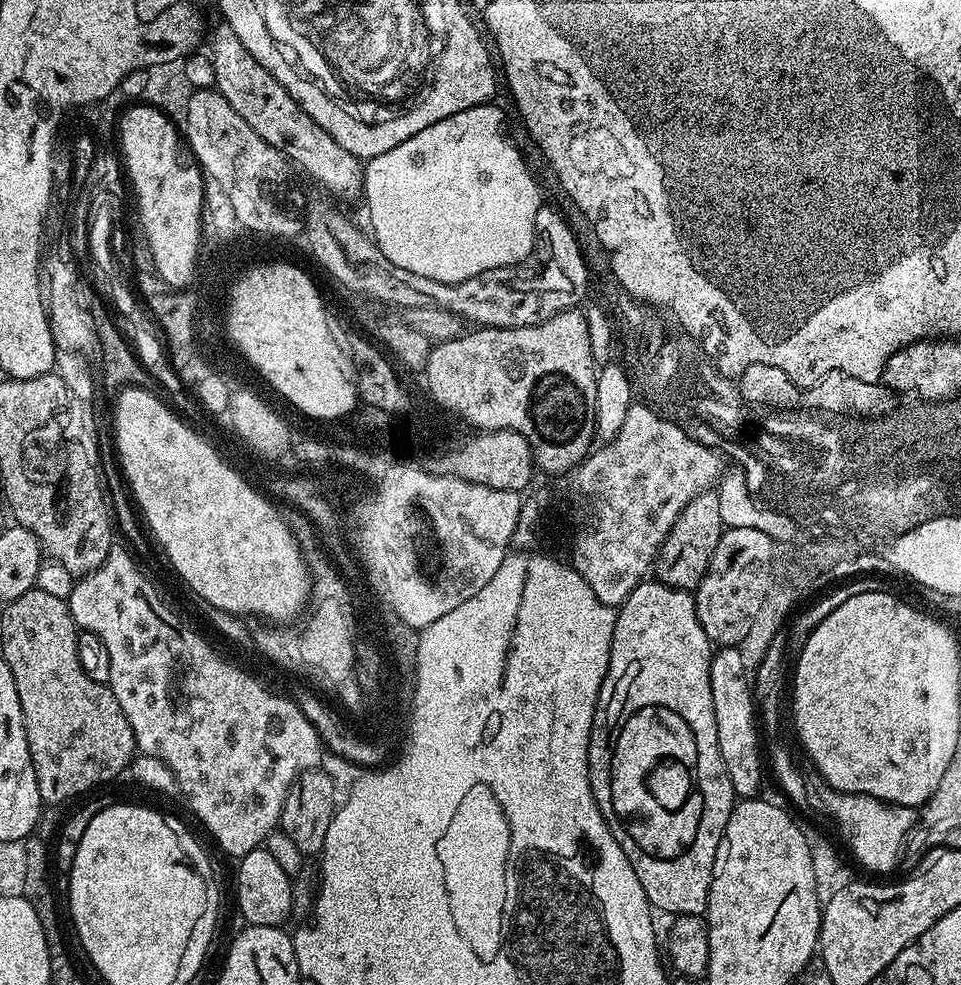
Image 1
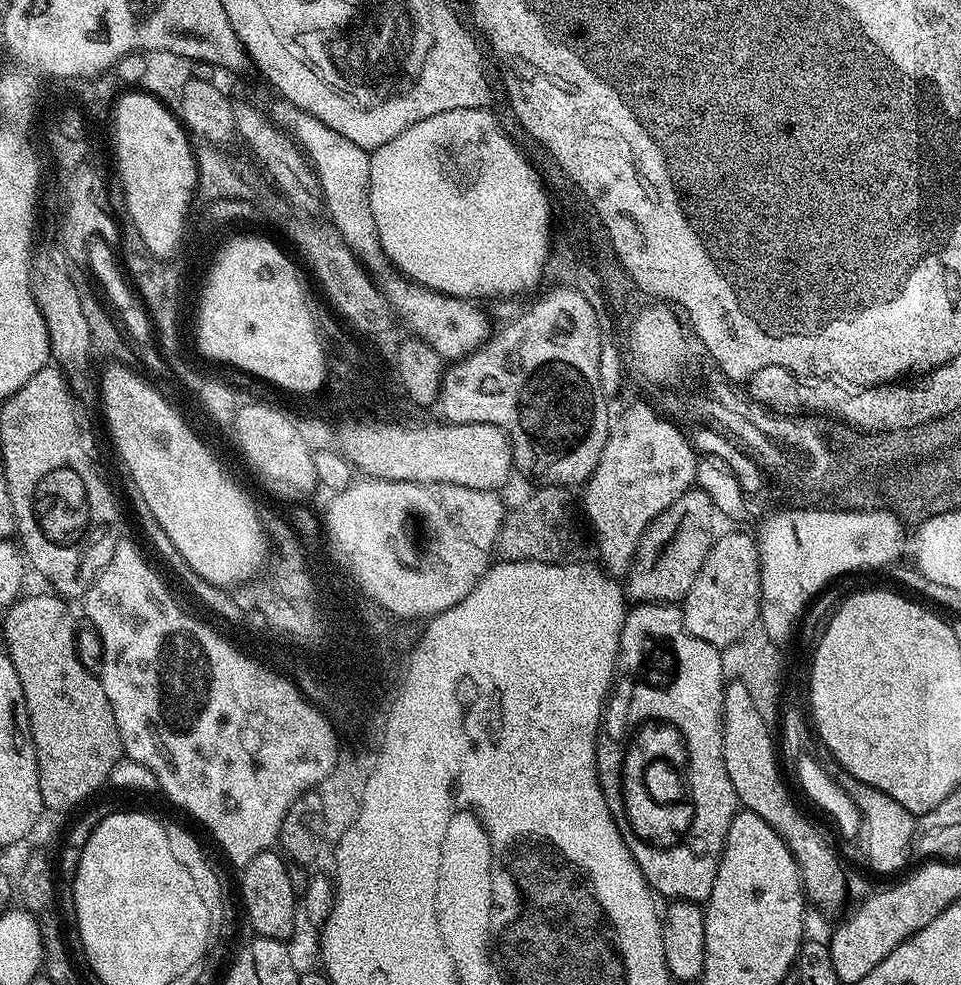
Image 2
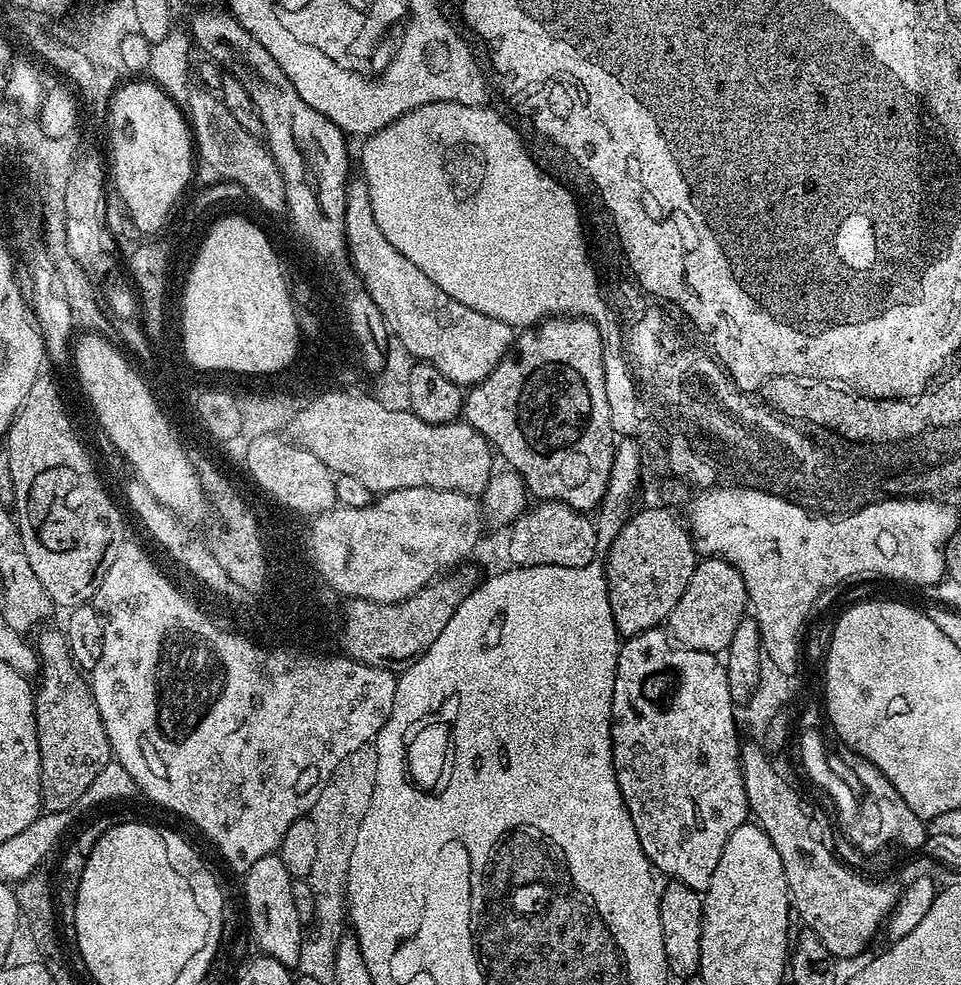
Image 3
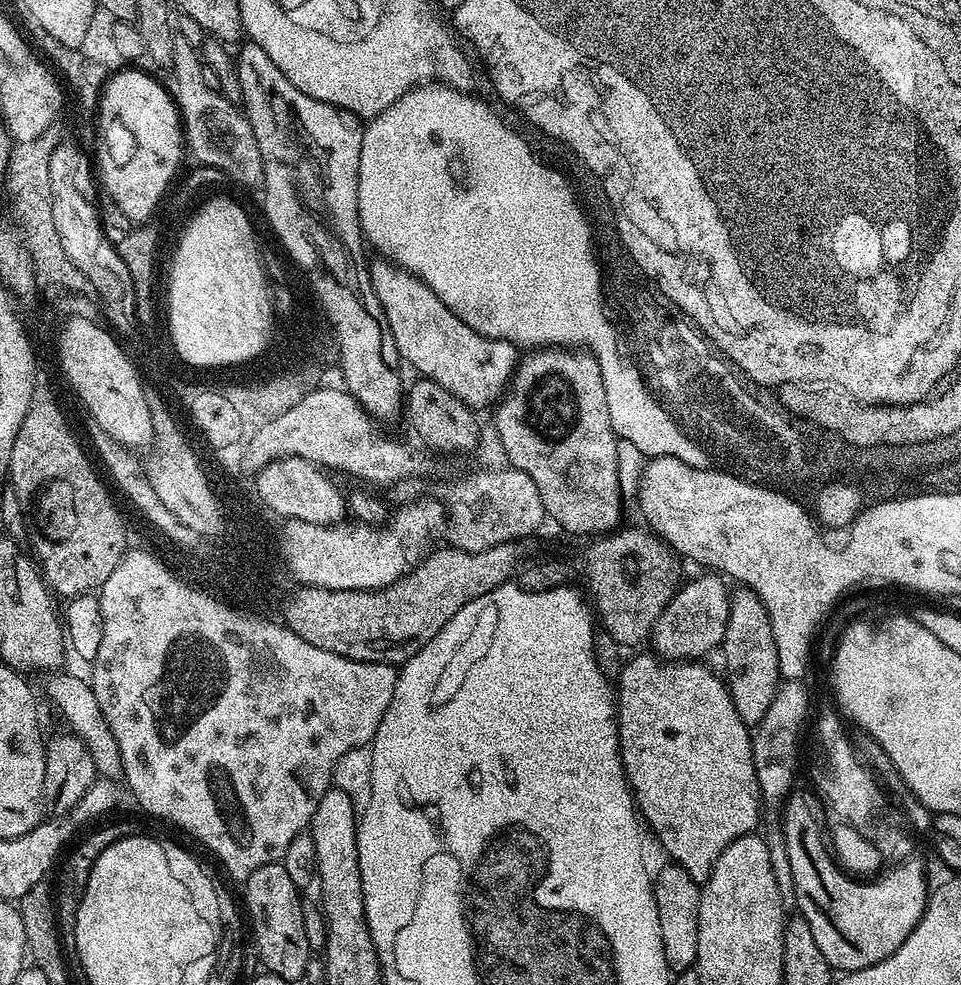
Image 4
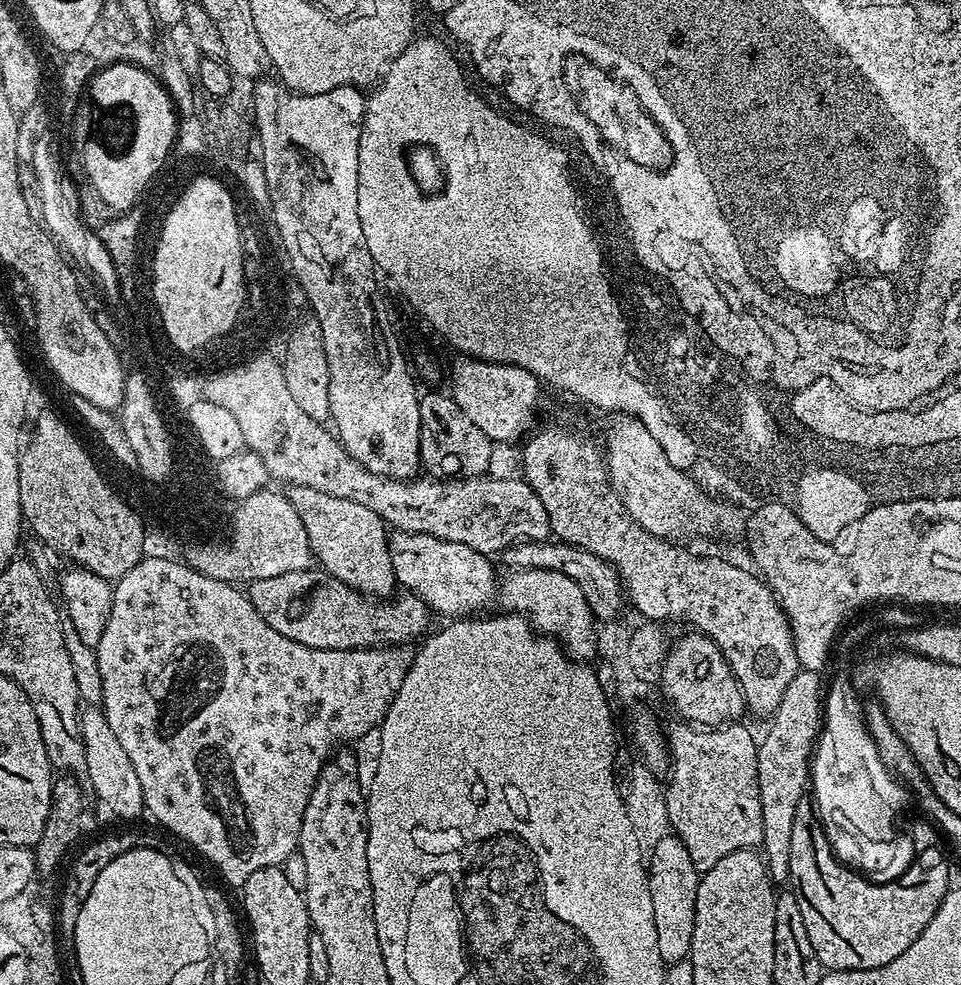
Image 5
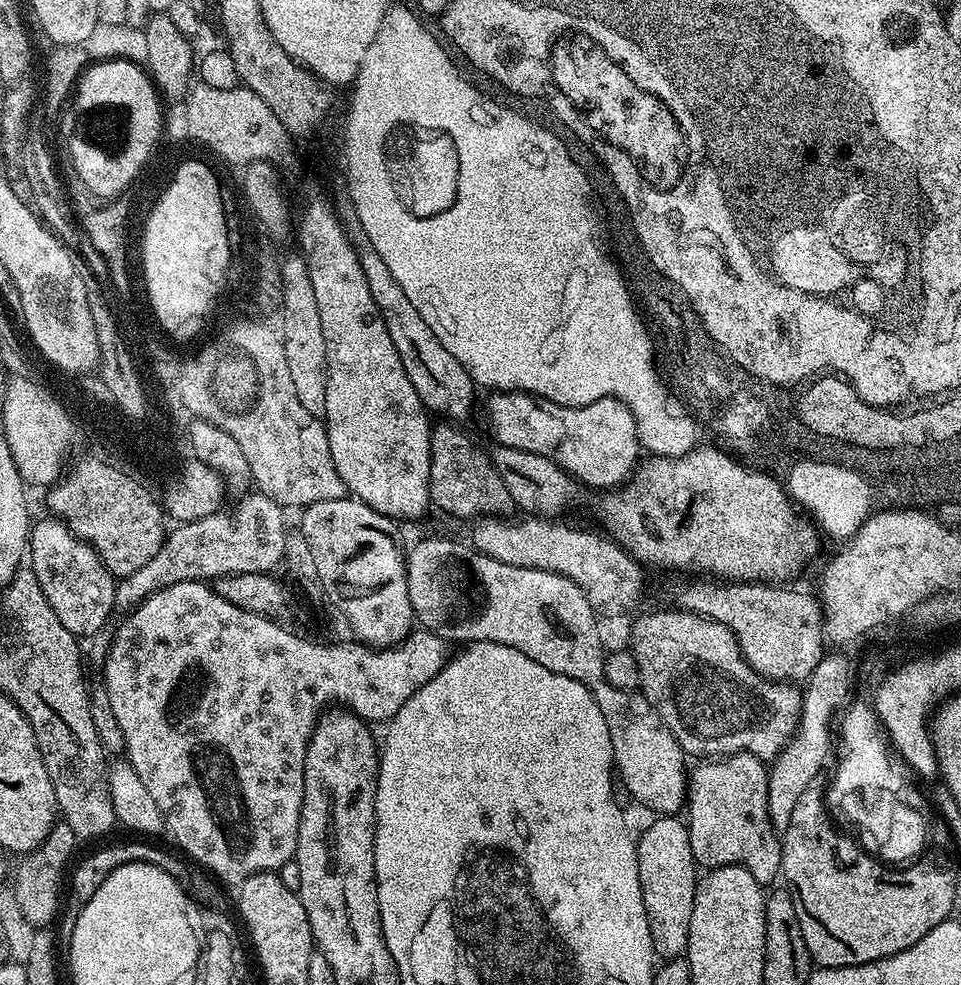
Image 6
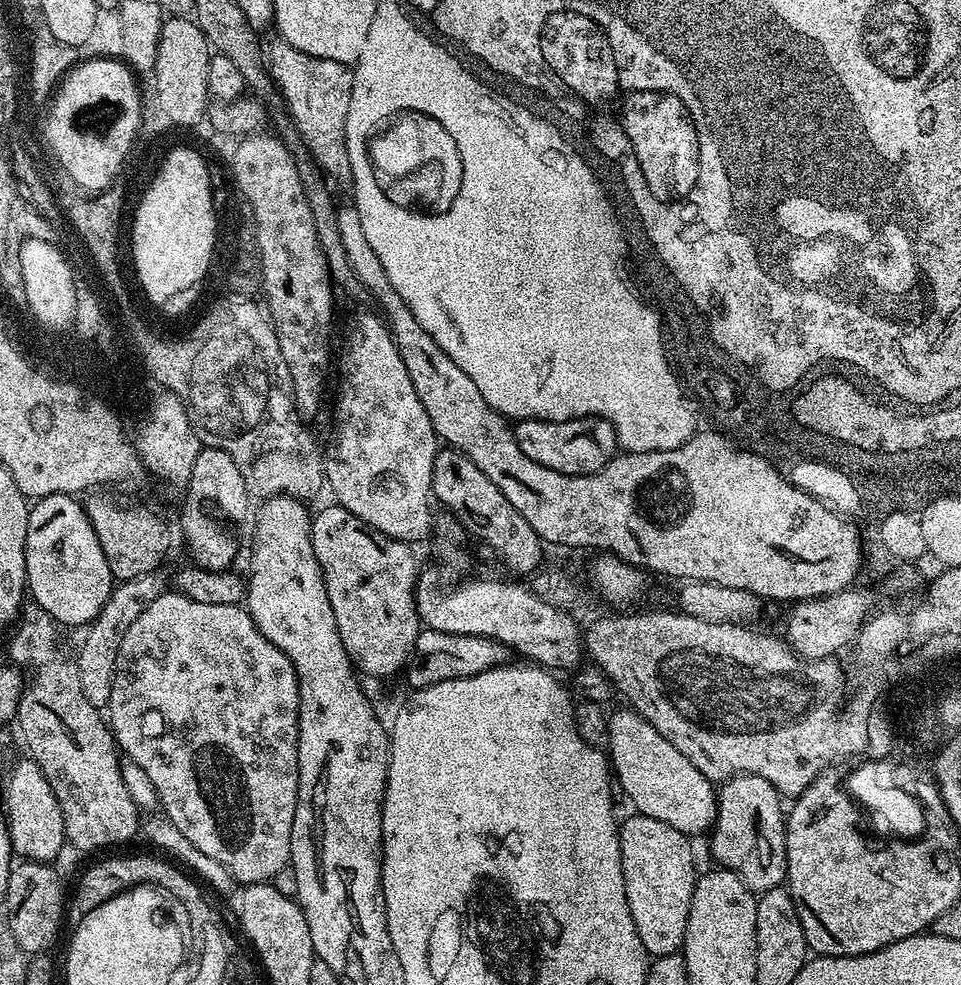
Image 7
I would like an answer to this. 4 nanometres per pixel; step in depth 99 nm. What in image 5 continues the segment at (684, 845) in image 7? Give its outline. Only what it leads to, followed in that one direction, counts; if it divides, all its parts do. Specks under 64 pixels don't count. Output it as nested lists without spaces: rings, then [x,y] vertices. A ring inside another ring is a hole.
[[[674,834],[661,835],[647,861],[650,902],[654,906],[654,930],[658,930],[658,954],[665,965],[689,959],[694,942],[694,906],[701,873],[696,871],[690,850]]]

